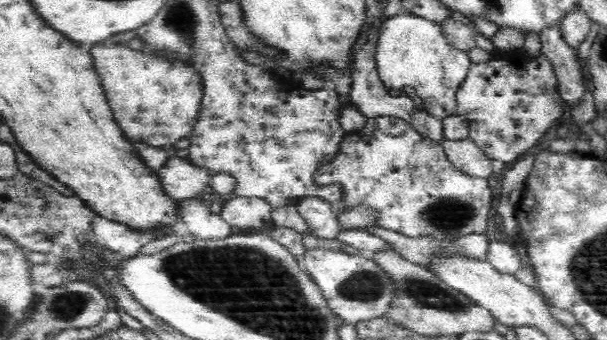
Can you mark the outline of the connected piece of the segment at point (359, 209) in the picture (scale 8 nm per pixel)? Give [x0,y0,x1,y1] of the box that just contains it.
[331,203,382,232]

